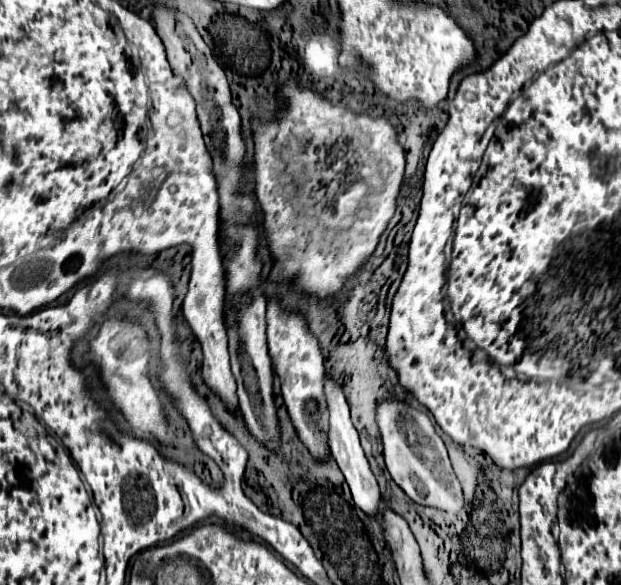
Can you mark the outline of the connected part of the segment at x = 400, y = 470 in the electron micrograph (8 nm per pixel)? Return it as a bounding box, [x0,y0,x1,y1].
[376,402,464,514]

